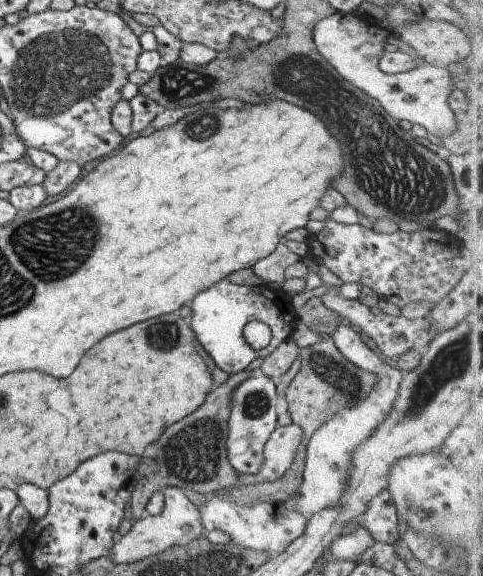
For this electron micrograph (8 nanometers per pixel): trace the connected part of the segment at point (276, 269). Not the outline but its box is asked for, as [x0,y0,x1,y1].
[252,239,302,284]

